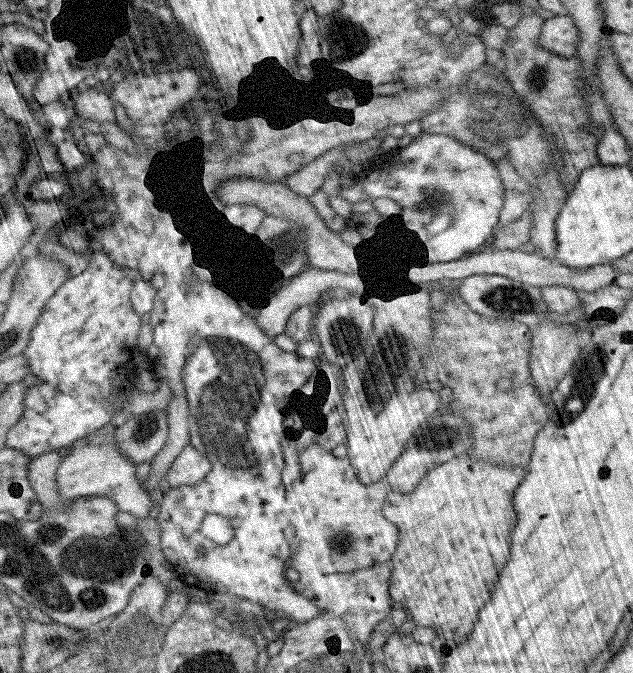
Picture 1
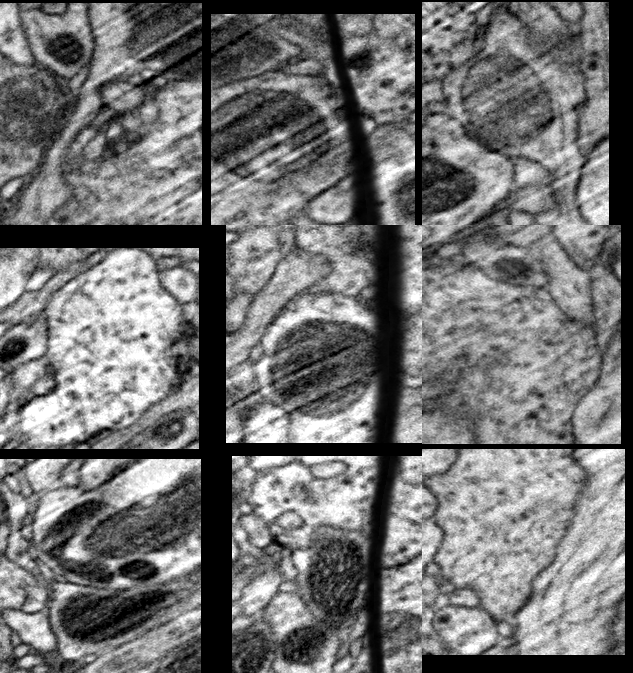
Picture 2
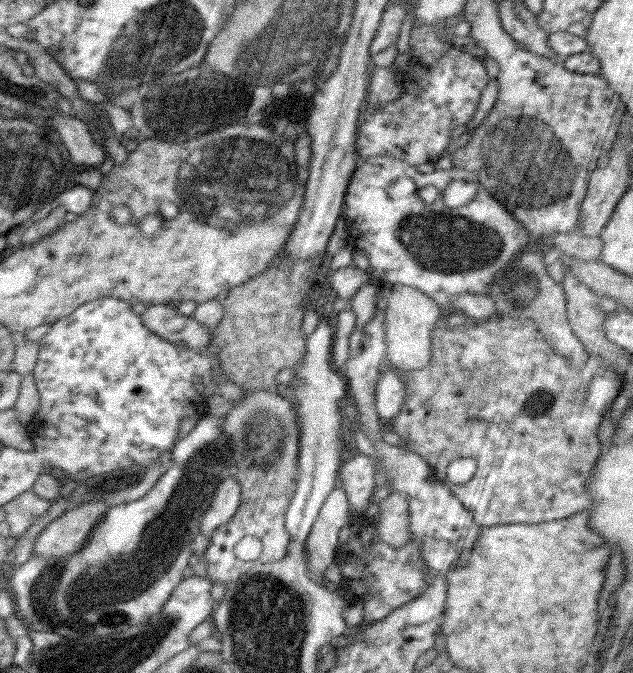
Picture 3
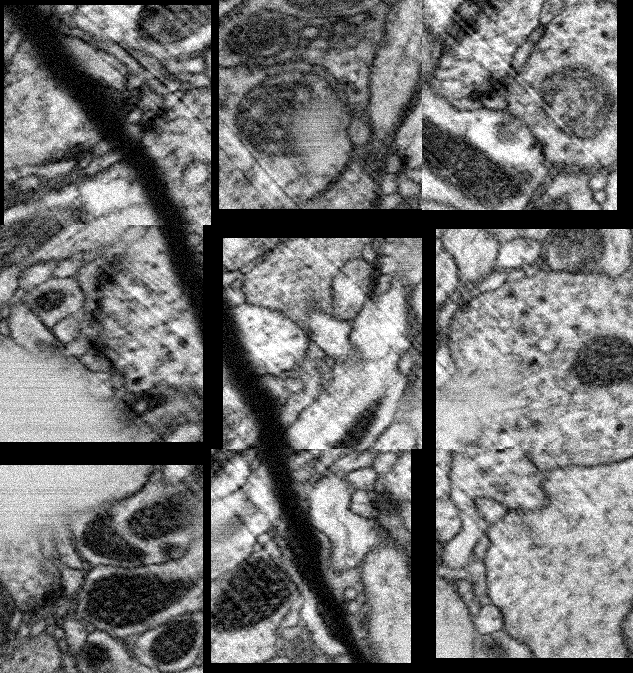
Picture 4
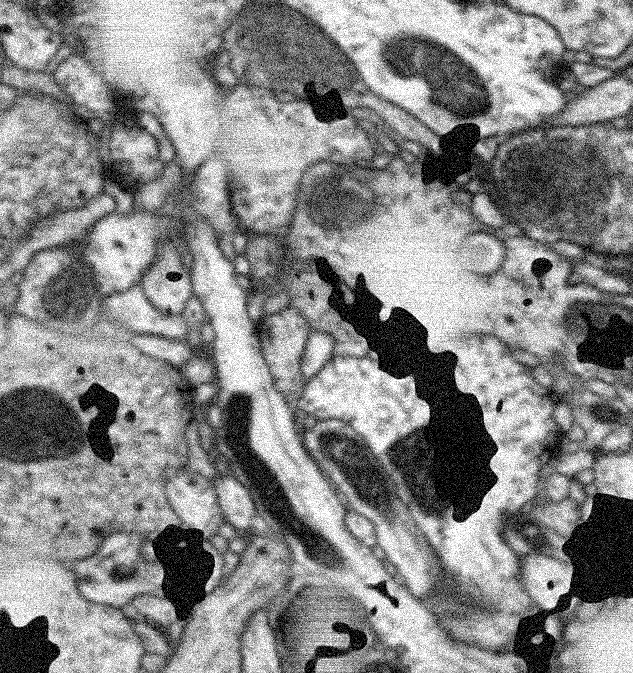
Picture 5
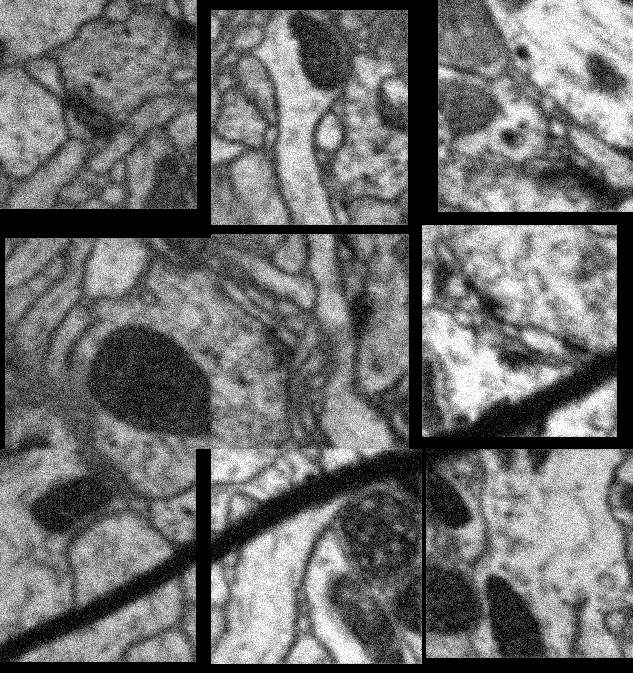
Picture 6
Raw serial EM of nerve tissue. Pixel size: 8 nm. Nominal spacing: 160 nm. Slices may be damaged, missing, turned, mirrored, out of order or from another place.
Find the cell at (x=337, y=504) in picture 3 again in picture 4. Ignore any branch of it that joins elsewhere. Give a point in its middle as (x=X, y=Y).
(x=352, y=535)

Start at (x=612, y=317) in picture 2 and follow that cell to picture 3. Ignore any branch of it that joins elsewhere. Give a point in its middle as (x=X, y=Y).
(x=586, y=318)

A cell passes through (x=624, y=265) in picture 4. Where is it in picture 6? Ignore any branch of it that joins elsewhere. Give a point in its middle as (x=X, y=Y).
(x=160, y=201)

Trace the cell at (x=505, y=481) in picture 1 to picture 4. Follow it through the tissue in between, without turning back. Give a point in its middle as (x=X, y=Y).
(x=566, y=577)

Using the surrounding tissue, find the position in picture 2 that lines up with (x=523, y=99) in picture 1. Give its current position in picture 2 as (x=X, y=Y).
(x=537, y=77)

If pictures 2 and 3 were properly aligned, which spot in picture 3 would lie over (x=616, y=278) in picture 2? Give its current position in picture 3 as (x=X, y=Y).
(x=624, y=343)

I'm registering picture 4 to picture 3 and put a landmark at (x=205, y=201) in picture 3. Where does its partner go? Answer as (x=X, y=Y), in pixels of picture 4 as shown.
(x=263, y=130)

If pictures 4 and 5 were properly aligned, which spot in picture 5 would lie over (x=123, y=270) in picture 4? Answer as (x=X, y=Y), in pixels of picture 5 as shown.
(x=527, y=381)

